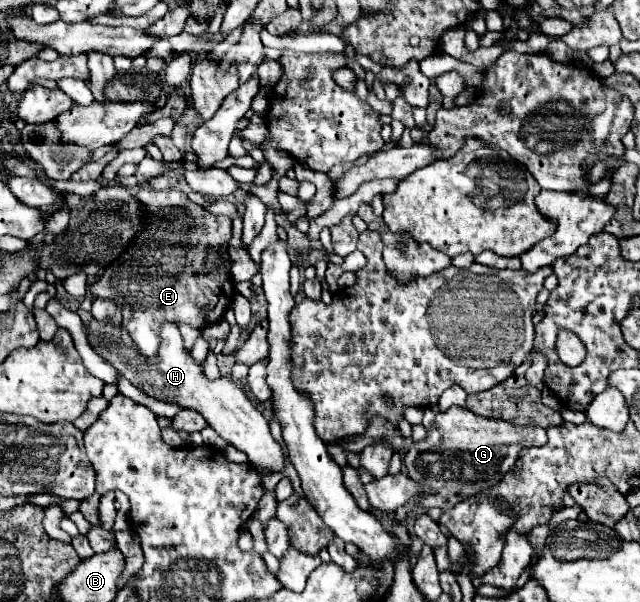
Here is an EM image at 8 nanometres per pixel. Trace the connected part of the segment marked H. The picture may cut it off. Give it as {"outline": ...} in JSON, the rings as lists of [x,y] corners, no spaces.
{"outline":[[[90,320],[82,324],[88,336],[90,348],[102,356],[108,364],[112,364],[126,380],[130,380],[136,388],[144,390],[148,396],[164,402],[176,402],[182,408],[192,408],[200,412],[208,424],[232,446],[248,454],[250,464],[268,468],[272,472],[284,470],[284,456],[280,450],[280,444],[270,436],[268,422],[264,414],[248,400],[244,390],[232,382],[230,378],[218,378],[208,380],[202,372],[202,364],[196,364],[190,356],[190,352],[184,348],[182,334],[176,324],[164,322],[160,328],[160,350],[154,358],[146,358],[140,354],[140,350],[134,346],[130,334],[112,322],[98,322]]]}

